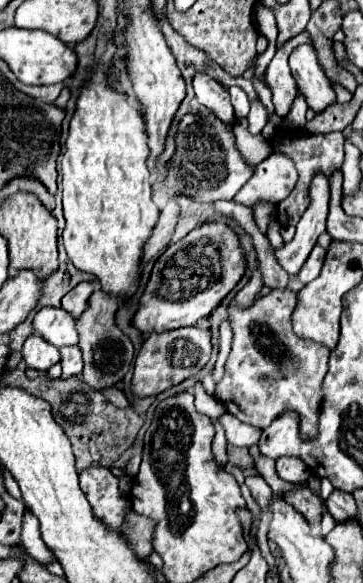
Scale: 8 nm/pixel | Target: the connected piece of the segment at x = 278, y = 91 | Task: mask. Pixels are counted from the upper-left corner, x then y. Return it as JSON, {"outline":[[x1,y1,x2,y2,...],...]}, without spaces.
{"outline":[[301,32,299,36,291,38,287,44,283,44,281,48,277,48,275,58,271,60,267,72,265,72,265,80,273,92,273,104,275,104,275,112,277,116,285,118,291,110,291,104,297,94,297,84,291,74,287,58,291,54,293,48,297,48,299,44,305,44,309,40,307,32]]}

